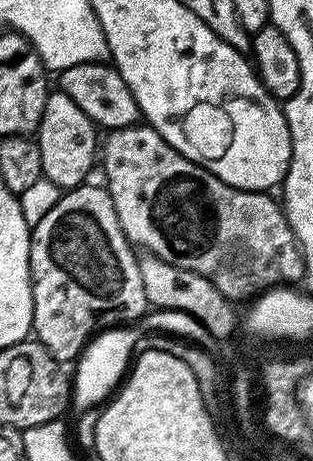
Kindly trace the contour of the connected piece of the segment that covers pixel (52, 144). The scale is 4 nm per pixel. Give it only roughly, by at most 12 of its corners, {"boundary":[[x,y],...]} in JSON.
{"boundary":[[62,92],[37,131],[42,177],[82,186],[97,162],[95,123]]}

